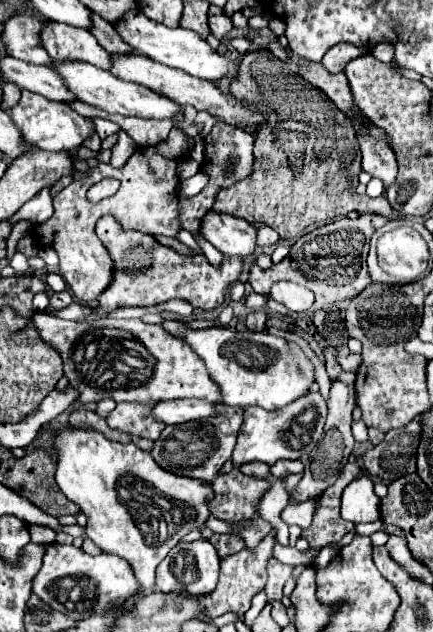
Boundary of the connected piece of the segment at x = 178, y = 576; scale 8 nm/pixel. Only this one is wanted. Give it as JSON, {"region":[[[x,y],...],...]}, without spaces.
{"region":[[[209,540],[179,542],[165,556],[165,560],[157,566],[157,590],[161,590],[161,592],[189,592],[189,594],[211,592],[217,584],[219,562],[221,562],[221,558],[217,554],[217,548]]]}

